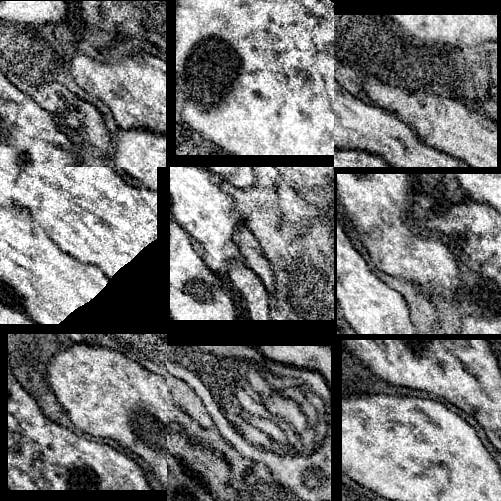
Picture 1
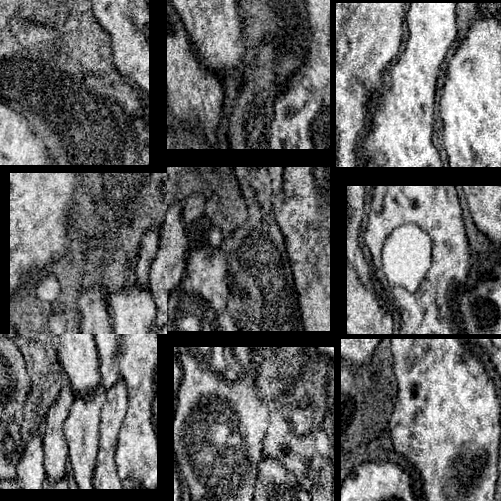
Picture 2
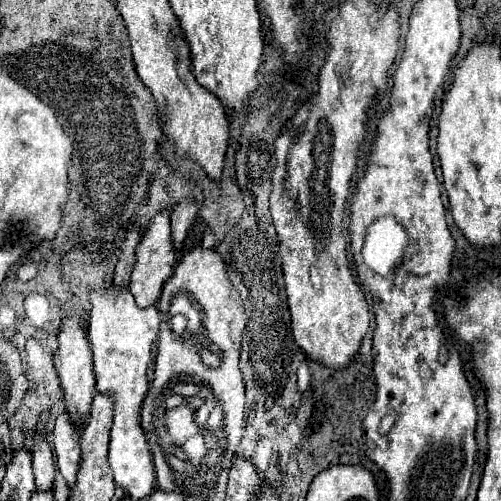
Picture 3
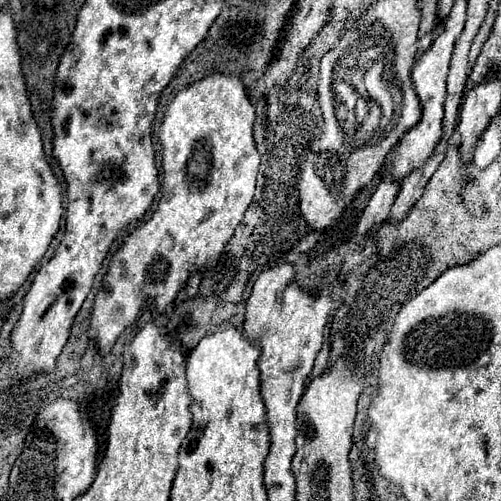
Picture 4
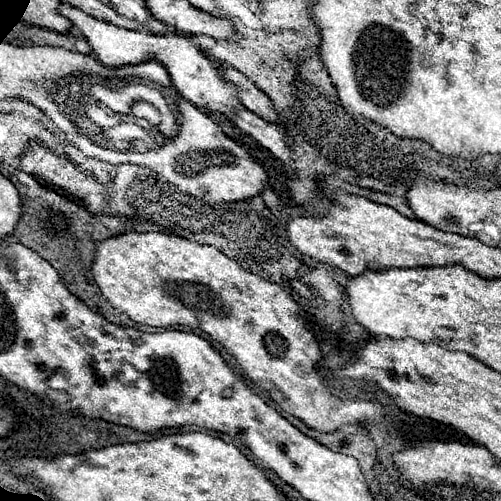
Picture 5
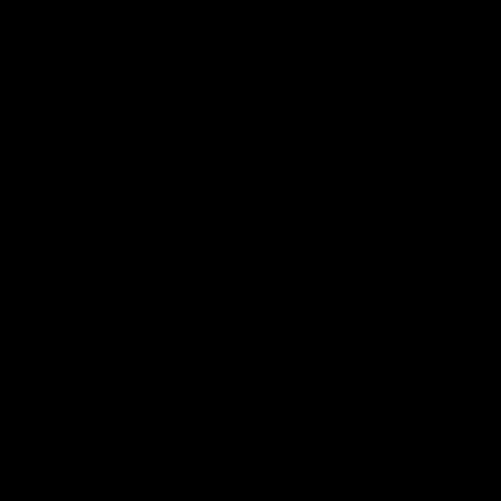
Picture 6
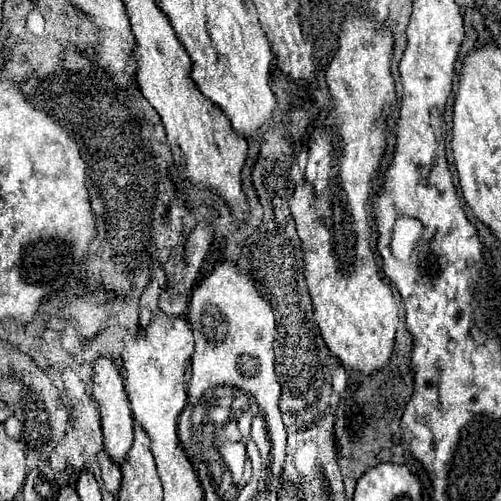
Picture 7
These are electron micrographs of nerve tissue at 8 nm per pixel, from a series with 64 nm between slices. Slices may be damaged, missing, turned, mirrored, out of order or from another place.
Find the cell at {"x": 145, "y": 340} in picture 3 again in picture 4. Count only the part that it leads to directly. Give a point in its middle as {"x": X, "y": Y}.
{"x": 429, "y": 75}

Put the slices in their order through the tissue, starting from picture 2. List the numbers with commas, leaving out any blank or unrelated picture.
2, 3, 7, 1, 5, 4

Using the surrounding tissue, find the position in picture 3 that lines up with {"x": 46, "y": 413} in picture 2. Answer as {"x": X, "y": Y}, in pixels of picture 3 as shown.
{"x": 37, "y": 408}

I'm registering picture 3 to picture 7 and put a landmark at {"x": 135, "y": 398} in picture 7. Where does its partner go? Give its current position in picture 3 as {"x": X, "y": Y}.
{"x": 99, "y": 381}

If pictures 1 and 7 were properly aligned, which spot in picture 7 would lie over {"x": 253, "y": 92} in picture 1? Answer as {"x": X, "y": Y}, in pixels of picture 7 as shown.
{"x": 32, "y": 215}

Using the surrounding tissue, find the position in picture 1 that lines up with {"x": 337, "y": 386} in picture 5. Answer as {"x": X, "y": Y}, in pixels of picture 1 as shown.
{"x": 407, "y": 226}

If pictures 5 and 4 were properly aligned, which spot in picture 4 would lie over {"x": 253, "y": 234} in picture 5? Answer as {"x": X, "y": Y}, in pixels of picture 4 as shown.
{"x": 265, "y": 237}

